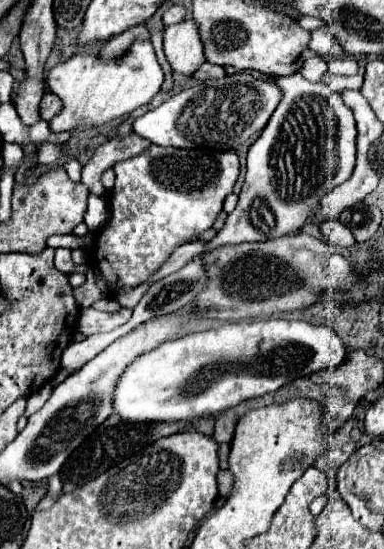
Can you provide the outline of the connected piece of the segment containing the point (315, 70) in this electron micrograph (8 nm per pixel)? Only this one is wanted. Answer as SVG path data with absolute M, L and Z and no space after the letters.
M305 61L301 75L309 81L319 81L327 71L327 61Z

